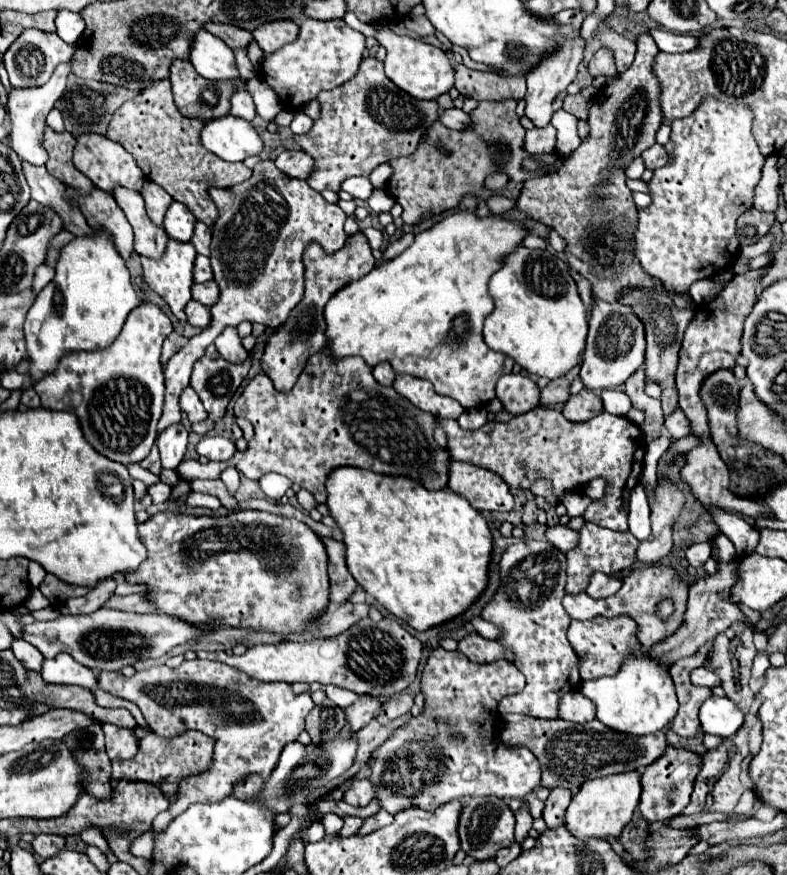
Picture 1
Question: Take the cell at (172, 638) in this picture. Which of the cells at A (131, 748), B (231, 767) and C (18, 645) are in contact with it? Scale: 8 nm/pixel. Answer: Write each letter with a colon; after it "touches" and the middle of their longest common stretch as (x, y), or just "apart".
A: apart
B: touches (109, 671)
C: touches (33, 645)

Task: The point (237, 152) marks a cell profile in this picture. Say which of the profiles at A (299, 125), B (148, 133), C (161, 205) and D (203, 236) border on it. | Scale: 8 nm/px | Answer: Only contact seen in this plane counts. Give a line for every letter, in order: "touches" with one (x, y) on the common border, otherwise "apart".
A: apart
B: touches (213, 152)
C: apart
D: apart

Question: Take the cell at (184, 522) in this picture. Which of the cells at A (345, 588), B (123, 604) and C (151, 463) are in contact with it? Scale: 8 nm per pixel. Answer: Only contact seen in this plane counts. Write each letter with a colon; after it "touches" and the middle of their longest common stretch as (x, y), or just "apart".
A: touches (327, 567)
B: touches (151, 601)
C: apart

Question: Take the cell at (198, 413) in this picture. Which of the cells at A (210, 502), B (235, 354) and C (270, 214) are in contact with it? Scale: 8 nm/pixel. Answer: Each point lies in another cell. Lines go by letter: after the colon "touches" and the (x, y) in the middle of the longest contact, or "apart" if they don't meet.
A: apart
B: apart
C: touches (179, 396)

